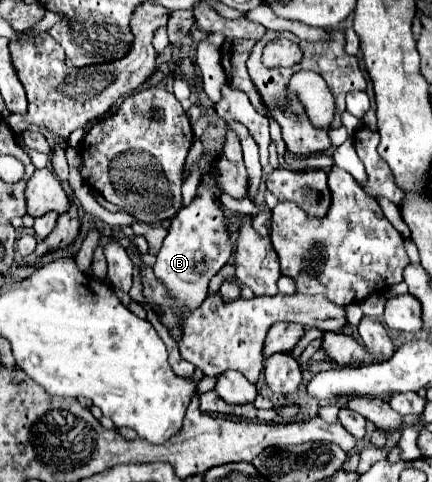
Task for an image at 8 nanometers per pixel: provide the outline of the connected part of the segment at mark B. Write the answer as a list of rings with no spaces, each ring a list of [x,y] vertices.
[[[211,158],[209,172],[203,174],[201,184],[197,186],[197,196],[171,220],[171,230],[163,240],[157,262],[153,264],[157,278],[165,282],[167,290],[189,308],[197,308],[197,304],[203,302],[211,278],[231,260],[235,252],[235,244],[229,234],[229,218],[219,202],[223,190],[219,186],[217,170],[217,158]]]

